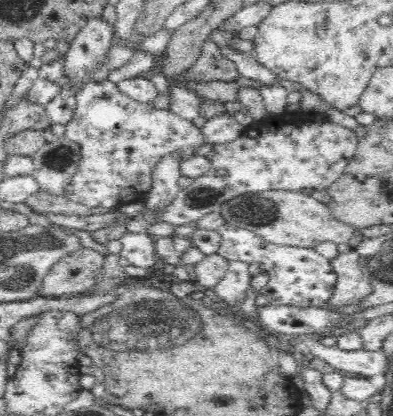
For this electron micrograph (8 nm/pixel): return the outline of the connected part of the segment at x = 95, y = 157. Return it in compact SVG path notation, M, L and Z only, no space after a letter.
M108 78L91 79L75 95L75 112L65 125L64 134L79 143L80 161L63 192L69 200L90 209L145 202L152 185L152 172L162 156L179 152L186 159L204 144L202 129L193 122L168 109L159 110L153 102L127 96Z

